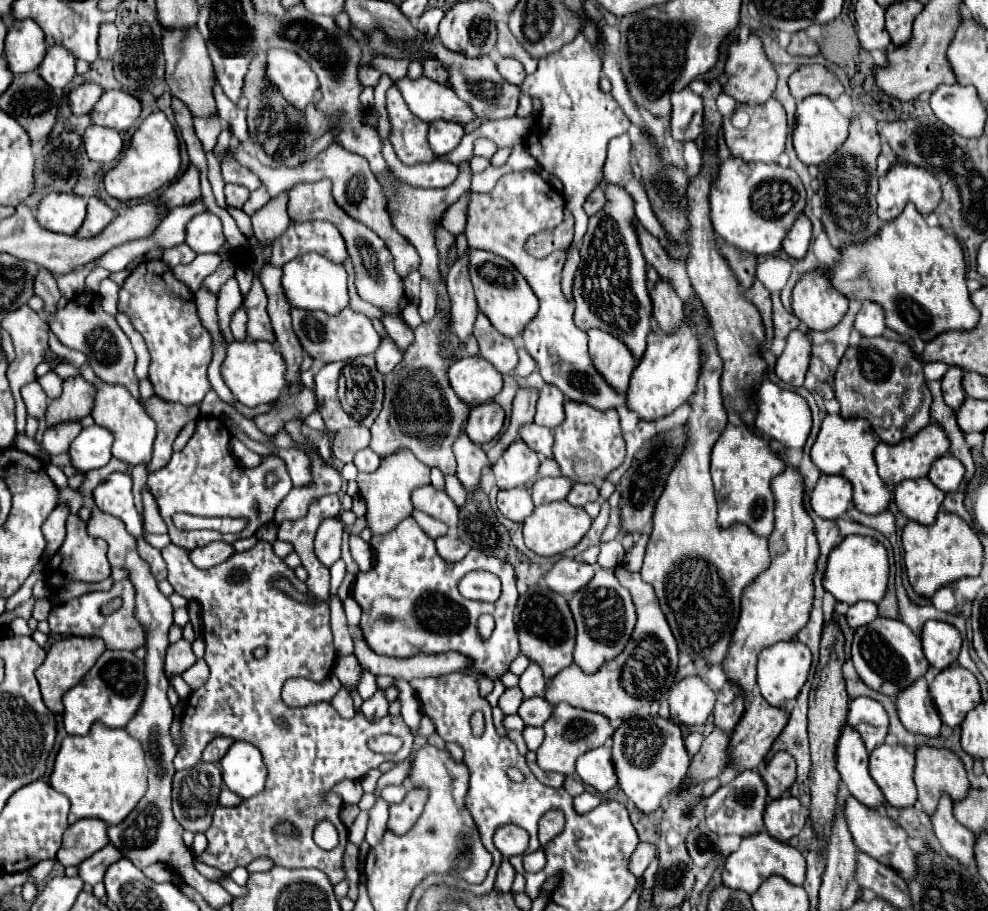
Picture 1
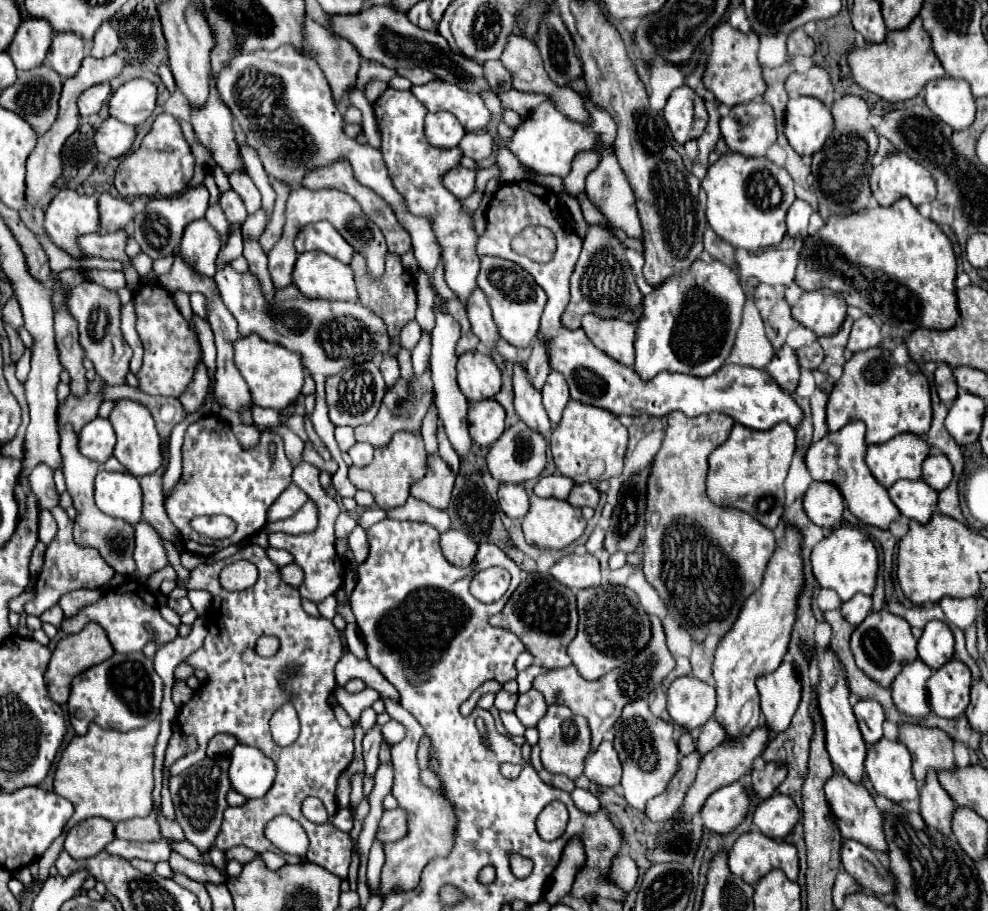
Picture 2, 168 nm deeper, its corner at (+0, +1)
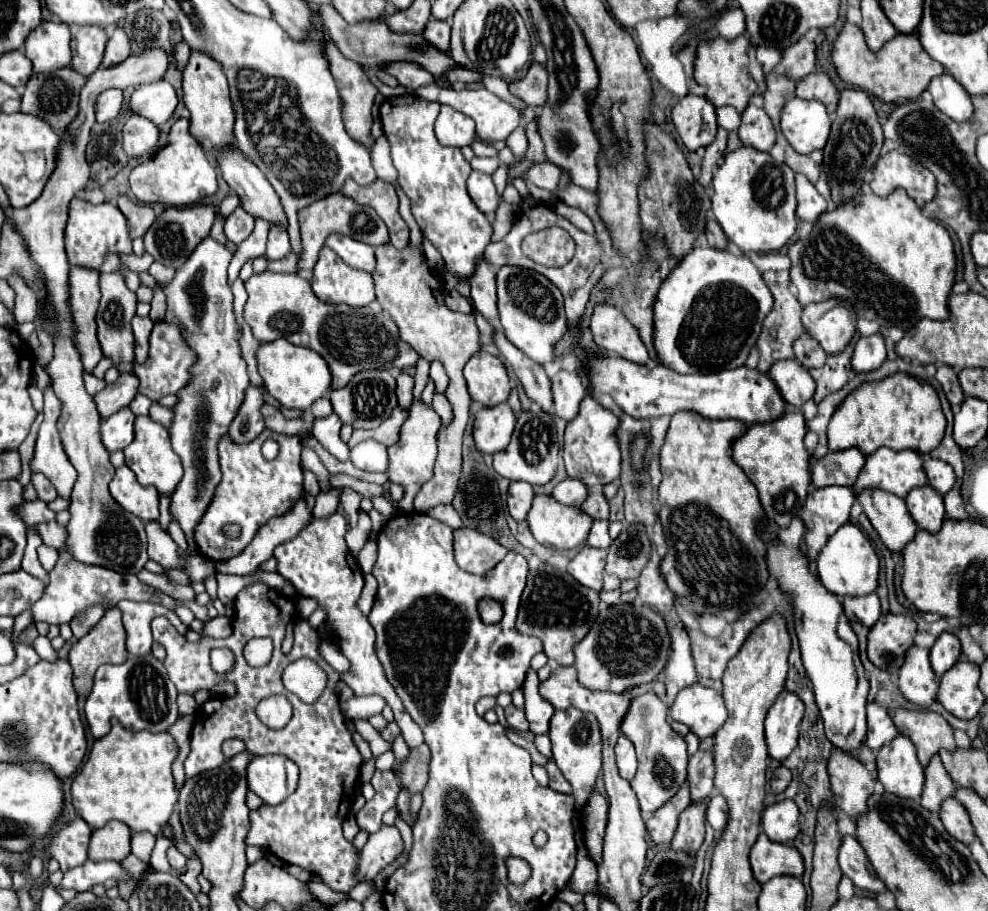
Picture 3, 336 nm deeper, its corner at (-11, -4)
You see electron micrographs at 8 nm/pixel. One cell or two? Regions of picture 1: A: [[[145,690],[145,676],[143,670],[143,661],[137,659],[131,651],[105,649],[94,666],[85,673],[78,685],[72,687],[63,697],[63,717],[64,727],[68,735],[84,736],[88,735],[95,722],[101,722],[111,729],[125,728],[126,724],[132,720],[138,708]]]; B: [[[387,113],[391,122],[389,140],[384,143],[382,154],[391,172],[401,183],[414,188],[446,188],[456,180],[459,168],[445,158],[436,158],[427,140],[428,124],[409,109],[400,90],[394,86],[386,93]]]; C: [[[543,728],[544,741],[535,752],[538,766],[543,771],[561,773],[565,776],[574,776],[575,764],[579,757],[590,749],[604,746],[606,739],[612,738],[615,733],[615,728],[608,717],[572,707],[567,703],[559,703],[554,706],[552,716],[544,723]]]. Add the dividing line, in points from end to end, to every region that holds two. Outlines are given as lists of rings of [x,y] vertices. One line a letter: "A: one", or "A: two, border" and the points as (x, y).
A: one
B: two, border (387, 141), (395, 154), (406, 164), (426, 162), (437, 158)
C: one

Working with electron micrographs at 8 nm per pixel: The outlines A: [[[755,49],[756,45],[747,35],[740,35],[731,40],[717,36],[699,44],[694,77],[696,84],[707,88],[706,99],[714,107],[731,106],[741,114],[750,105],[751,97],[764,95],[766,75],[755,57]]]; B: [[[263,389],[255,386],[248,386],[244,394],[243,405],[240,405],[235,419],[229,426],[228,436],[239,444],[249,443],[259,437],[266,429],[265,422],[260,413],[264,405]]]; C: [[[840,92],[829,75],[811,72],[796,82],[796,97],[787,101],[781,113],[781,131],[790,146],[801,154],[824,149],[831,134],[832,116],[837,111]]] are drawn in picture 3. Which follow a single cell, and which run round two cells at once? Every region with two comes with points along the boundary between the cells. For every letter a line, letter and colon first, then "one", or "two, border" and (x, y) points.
A: one
B: one
C: two, border (796, 97), (819, 100), (831, 116)

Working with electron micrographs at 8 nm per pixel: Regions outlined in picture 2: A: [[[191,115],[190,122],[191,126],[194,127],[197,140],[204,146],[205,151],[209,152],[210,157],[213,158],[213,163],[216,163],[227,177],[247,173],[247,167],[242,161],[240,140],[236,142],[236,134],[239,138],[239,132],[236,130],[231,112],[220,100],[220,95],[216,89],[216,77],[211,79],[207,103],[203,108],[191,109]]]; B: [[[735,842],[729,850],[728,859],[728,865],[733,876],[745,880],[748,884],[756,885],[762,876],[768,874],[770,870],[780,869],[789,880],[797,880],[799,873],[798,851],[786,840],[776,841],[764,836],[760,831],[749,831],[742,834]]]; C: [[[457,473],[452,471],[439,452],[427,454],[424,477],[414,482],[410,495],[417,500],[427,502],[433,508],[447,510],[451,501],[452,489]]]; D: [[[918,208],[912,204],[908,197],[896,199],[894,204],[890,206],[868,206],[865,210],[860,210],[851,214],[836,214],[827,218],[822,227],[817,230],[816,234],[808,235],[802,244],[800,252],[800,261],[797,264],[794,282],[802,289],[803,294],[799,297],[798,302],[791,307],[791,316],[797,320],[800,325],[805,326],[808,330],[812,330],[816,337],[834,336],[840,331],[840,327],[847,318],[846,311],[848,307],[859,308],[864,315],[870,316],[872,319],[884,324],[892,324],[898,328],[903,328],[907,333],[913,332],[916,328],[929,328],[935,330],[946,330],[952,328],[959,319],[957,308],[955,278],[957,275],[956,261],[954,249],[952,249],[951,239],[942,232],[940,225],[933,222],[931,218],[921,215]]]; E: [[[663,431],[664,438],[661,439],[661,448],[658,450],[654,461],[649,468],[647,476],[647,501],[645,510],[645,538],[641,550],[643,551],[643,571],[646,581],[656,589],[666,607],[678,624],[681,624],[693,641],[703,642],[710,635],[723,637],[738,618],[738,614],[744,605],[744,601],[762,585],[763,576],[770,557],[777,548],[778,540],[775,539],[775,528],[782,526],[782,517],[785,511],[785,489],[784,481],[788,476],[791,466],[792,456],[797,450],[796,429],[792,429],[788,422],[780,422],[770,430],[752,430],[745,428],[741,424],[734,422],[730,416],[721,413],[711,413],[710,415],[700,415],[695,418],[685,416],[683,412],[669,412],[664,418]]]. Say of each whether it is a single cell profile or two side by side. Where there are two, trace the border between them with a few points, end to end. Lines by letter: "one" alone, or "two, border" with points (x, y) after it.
A: one
B: one
C: one
D: two, border (803, 292), (825, 287), (835, 291), (849, 306)
E: two, border (734, 422), (729, 435), (708, 456), (706, 493), (716, 504), (740, 508), (773, 530)

